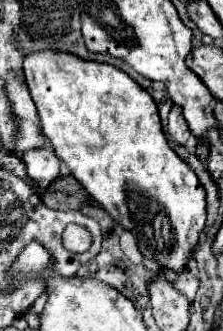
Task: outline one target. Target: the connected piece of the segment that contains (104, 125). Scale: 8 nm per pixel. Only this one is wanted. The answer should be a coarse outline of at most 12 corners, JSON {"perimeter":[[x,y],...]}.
{"perimeter":[[30,53],[56,157],[184,273],[206,189],[120,69]]}

